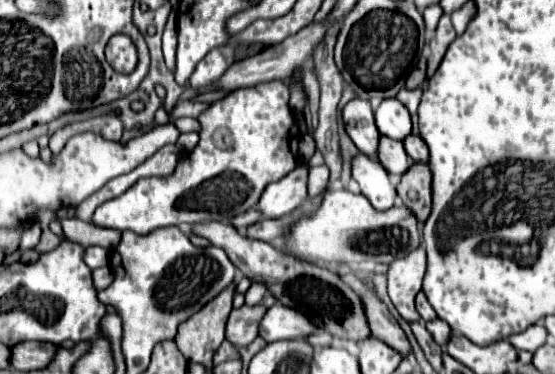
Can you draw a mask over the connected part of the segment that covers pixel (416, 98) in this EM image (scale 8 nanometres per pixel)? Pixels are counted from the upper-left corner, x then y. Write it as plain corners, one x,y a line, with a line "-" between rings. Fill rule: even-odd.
416,88
416,90
400,90
398,92
398,100
410,110
410,114
416,114
416,108
420,104
420,96
422,96
422,88

